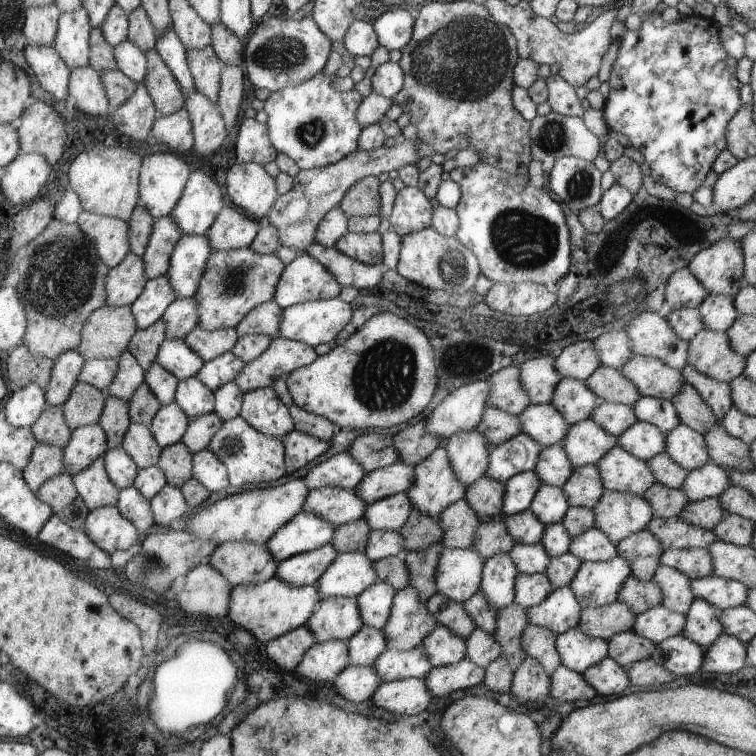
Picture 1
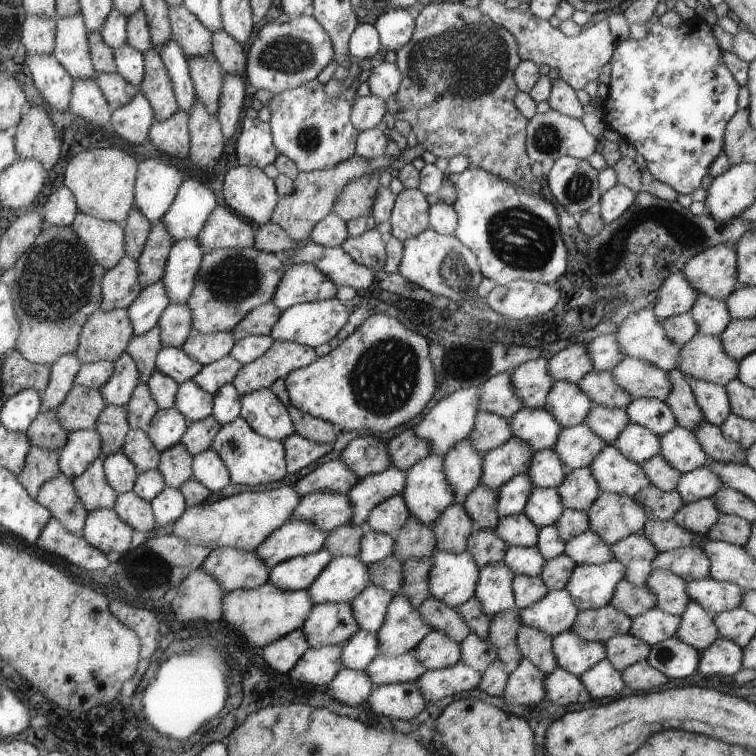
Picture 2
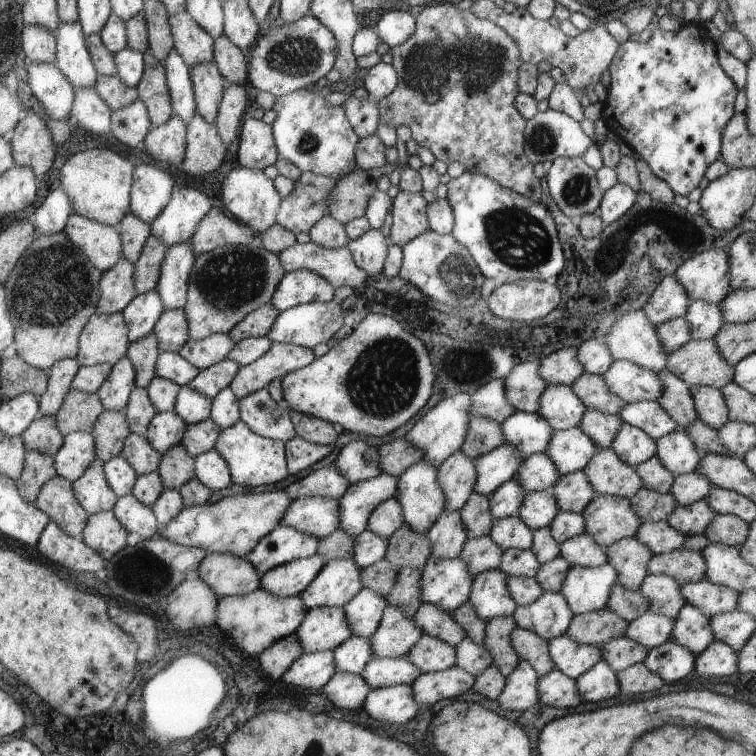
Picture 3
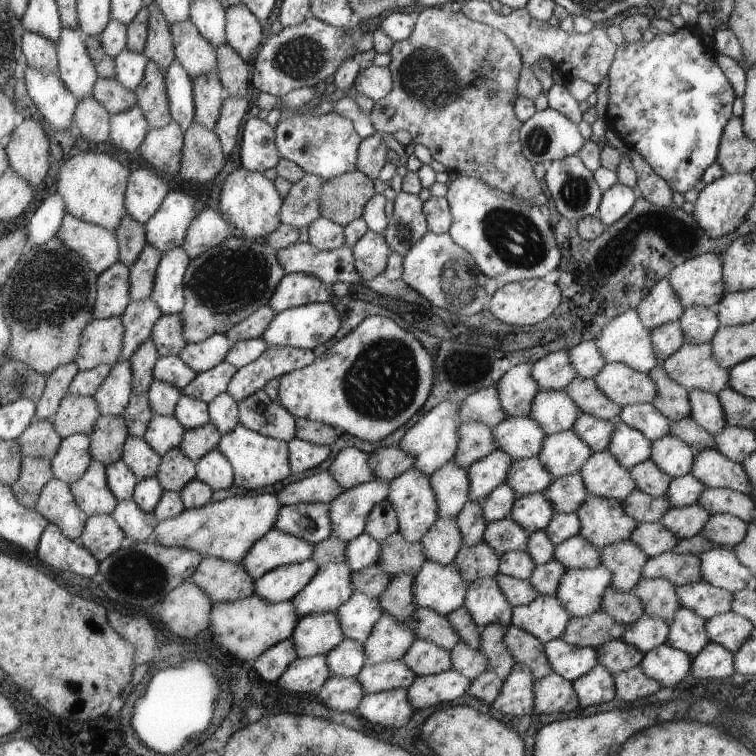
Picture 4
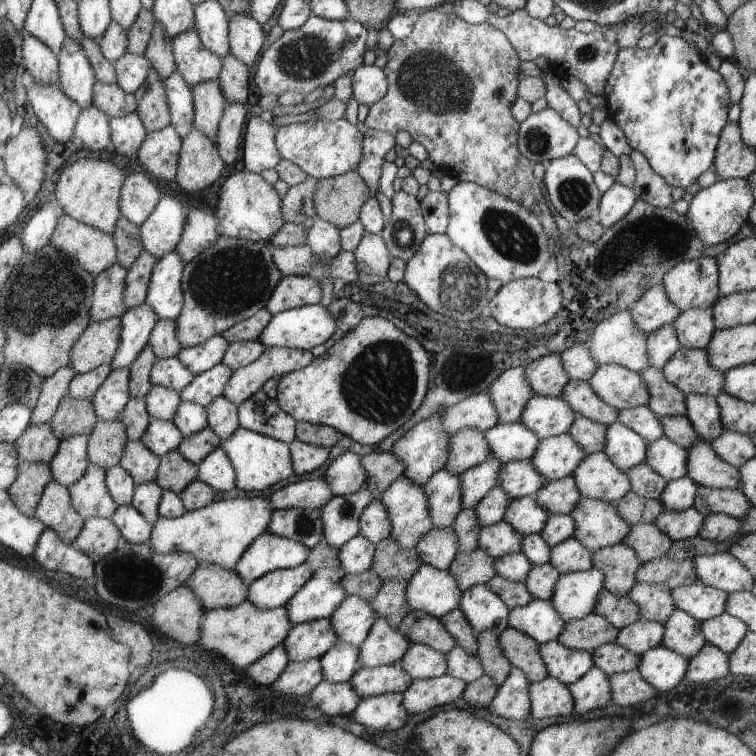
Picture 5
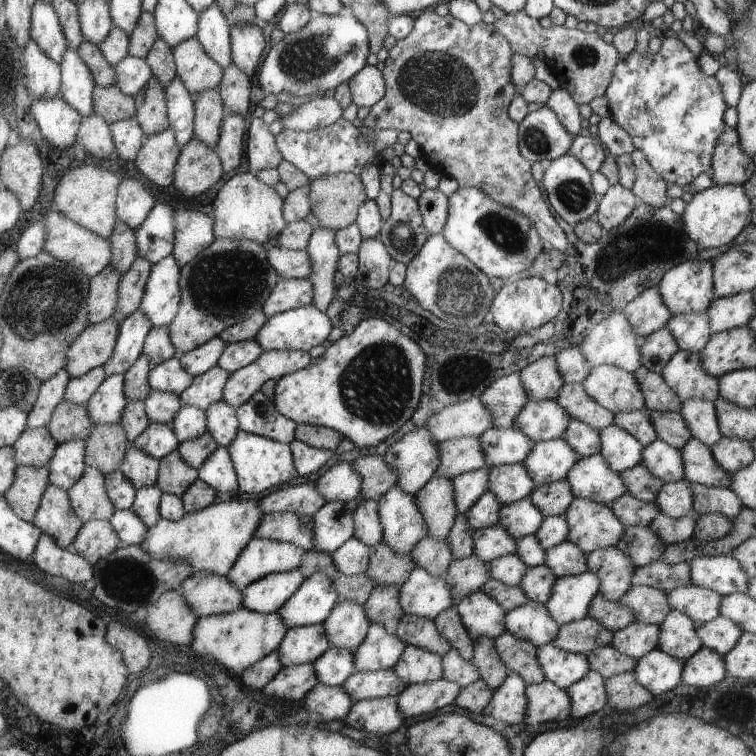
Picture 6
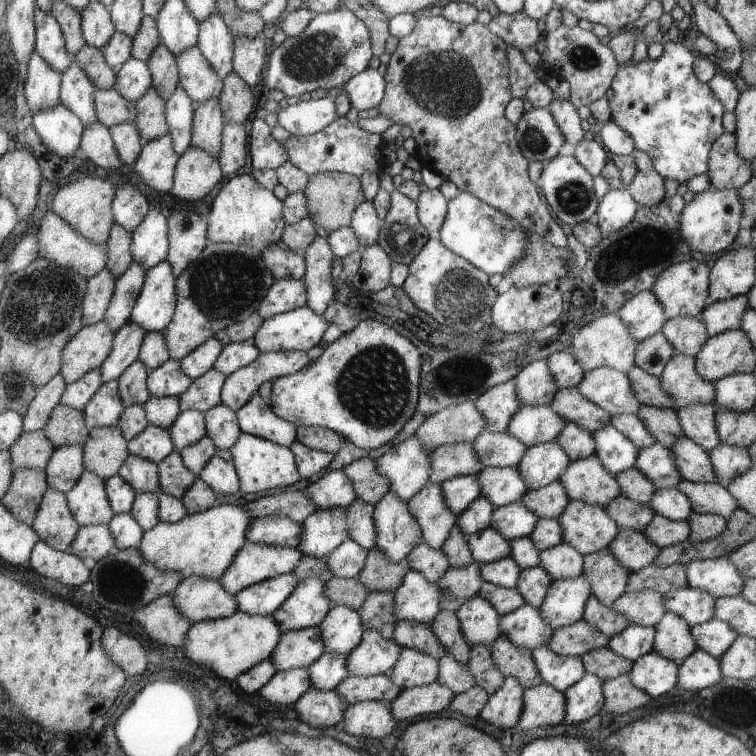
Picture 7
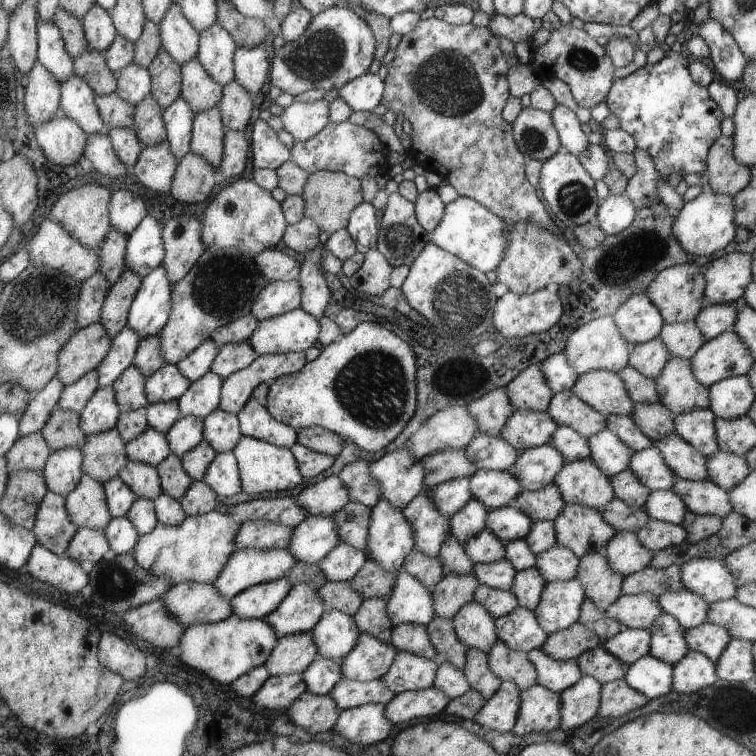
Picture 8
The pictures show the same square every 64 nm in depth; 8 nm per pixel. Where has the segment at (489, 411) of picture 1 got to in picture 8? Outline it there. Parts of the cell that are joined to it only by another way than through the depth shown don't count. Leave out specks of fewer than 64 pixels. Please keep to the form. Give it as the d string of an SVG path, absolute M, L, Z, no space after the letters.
M465 448L437 451L423 459L423 466L427 470L426 489L453 479L470 478L479 470L467 458Z

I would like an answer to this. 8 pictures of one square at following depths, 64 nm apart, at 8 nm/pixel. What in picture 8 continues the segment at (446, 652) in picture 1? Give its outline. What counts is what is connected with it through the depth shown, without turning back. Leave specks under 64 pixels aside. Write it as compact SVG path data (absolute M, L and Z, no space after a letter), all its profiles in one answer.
M400 651L382 680L398 696L405 691L420 691L432 687L438 671L439 661Z

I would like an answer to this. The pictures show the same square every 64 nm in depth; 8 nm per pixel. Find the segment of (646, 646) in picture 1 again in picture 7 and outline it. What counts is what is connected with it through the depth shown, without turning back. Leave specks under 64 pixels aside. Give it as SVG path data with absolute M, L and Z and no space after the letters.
M608 648L595 649L584 654L582 660L587 673L598 675L602 680L617 678L622 673L628 674L633 663Z

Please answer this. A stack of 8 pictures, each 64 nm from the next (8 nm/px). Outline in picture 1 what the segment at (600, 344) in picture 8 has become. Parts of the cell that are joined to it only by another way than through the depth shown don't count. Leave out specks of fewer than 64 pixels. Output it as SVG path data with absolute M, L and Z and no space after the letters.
M664 313L640 314L626 328L633 343L633 354L661 359L682 371L689 362L689 342L674 332Z

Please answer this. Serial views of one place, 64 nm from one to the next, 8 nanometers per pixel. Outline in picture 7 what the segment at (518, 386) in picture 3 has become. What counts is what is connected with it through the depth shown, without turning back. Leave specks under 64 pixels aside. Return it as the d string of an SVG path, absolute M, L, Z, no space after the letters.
M511 379L491 387L474 404L486 418L486 431L506 432L510 420L522 406L517 394L517 382Z

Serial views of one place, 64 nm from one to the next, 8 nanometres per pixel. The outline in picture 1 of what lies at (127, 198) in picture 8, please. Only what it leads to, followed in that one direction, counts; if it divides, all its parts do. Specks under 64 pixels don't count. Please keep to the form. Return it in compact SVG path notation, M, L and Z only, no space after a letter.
M158 152L158 154L146 156L141 171L141 206L148 210L154 219L169 216L183 197L192 174L192 168L188 166L188 162L178 158L176 154Z

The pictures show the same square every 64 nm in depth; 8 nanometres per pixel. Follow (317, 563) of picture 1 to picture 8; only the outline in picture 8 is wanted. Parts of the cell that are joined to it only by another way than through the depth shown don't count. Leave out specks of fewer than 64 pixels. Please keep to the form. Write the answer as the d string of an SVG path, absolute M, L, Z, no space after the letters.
M287 576L252 586L230 600L233 614L246 619L266 619L287 598L293 587Z

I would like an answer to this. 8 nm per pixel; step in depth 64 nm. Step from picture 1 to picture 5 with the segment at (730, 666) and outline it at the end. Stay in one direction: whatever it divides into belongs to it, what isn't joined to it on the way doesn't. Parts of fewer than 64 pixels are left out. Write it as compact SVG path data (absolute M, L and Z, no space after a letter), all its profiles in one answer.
M707 643L689 662L685 680L712 682L731 676L729 656L715 645Z

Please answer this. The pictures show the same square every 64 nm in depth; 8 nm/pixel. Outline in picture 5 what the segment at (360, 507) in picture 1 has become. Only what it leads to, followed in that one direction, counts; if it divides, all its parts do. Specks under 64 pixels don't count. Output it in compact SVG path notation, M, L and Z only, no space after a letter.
M295 507L274 510L267 532L304 544L311 550L324 540L323 529L321 509L306 510Z

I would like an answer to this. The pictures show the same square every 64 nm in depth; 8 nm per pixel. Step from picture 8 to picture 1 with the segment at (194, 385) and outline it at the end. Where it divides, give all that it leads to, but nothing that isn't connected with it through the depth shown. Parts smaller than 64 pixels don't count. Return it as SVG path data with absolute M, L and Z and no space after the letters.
M229 351L212 361L206 362L196 377L214 391L228 382L235 381L245 365L244 359L240 359Z

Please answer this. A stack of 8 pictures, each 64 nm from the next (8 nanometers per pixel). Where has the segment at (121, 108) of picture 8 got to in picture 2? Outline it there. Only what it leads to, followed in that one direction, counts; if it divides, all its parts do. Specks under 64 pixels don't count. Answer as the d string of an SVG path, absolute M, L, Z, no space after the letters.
M100 73L96 80L112 111L129 104L139 92L138 87L117 73Z

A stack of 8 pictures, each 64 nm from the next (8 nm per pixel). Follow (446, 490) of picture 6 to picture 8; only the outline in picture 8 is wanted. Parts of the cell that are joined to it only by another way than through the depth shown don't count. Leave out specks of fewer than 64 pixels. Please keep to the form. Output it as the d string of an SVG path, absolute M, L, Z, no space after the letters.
M427 489L425 493L417 496L402 512L416 530L415 549L427 556L437 556L442 544L451 536L451 520L439 511L437 504L431 498L431 490Z

